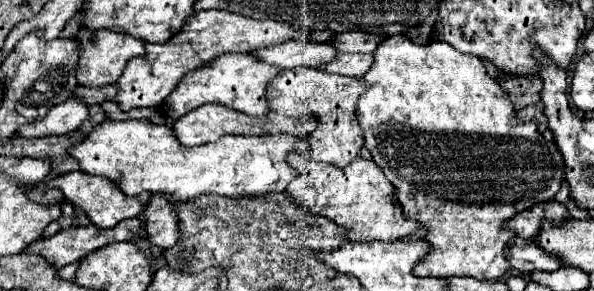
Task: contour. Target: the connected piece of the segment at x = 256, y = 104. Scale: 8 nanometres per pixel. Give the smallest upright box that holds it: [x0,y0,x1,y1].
[162,52,282,120]

